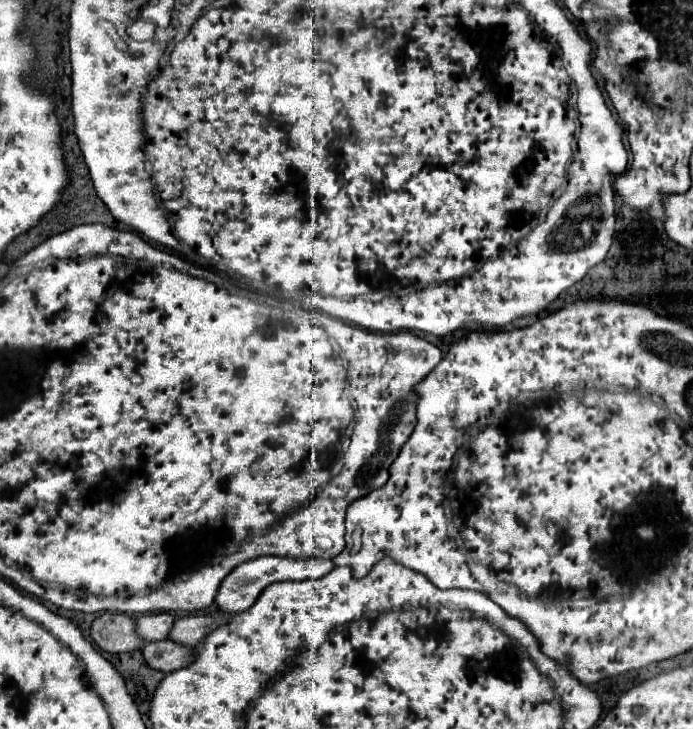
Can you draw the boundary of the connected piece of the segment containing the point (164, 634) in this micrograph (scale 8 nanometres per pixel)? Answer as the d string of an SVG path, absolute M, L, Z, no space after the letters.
M162 612L162 614L146 614L136 620L136 634L144 642L158 642L166 640L170 634L170 626L174 624L174 616Z

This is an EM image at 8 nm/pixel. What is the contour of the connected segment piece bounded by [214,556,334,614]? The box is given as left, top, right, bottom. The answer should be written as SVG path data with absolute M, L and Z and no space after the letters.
M258 556L252 558L244 564L238 564L220 584L218 596L216 596L216 606L222 612L228 614L238 614L248 610L260 592L272 584L272 582L282 582L282 580L308 580L308 578L320 578L322 574L328 574L334 568L334 562L328 558L280 558L280 556Z

